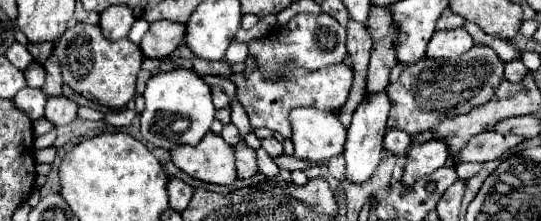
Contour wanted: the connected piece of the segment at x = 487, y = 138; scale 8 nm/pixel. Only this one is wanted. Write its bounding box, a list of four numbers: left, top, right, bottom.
[459,131,525,163]

